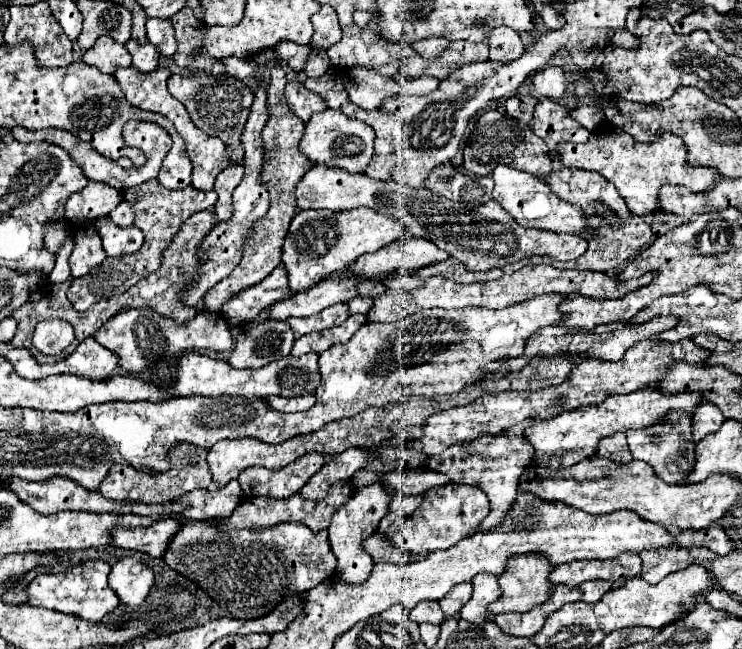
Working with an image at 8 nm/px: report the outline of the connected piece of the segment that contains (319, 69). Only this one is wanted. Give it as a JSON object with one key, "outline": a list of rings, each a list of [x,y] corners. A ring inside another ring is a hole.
{"outline":[[[312,50],[306,62],[308,62],[304,66],[306,76],[322,76],[322,74],[326,74],[326,70],[332,68],[332,62],[330,62],[326,50]]]}

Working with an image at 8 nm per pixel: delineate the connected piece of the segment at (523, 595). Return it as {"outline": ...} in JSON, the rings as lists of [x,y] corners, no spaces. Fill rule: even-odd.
{"outline":[[[514,556],[506,572],[500,576],[502,596],[498,602],[492,602],[488,610],[492,614],[500,612],[530,612],[534,606],[546,602],[550,596],[552,584],[548,582],[548,574],[552,572],[552,564],[546,564],[542,556]]]}

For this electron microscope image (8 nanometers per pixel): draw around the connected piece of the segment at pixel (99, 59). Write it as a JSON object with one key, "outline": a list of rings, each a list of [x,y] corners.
{"outline":[[[102,36],[90,50],[86,50],[82,60],[90,66],[96,66],[104,74],[114,74],[118,68],[132,66],[132,56],[128,50],[108,36]]]}

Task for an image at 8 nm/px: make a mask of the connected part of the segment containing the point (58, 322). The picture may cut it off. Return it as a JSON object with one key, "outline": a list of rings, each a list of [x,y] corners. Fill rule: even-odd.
{"outline":[[[60,318],[39,322],[33,332],[32,344],[42,354],[60,354],[74,340],[74,328]]]}

